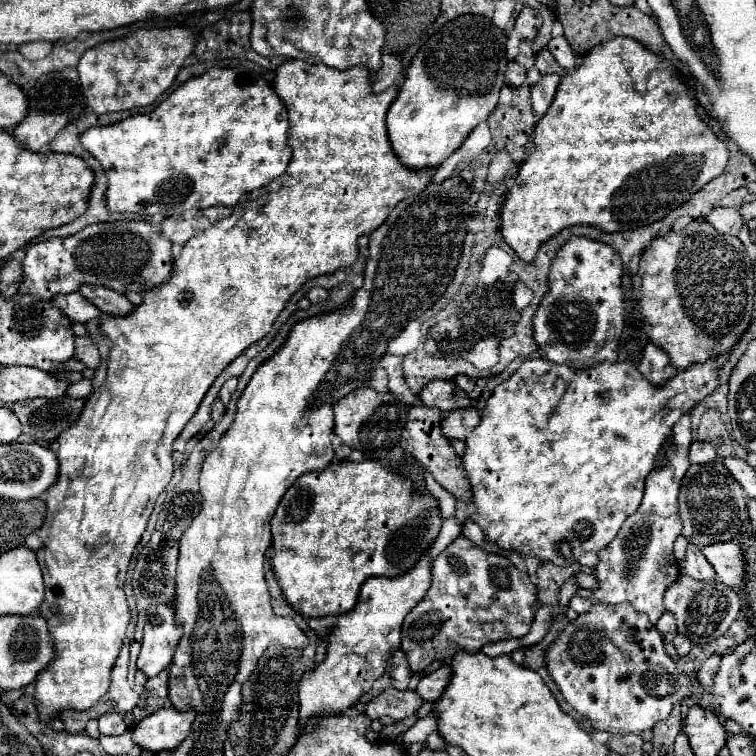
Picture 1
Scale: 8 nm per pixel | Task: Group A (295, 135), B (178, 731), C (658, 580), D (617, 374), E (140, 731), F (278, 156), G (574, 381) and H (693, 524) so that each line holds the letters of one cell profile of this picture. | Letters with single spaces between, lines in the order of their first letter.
A
B E
C
D G
F
H

